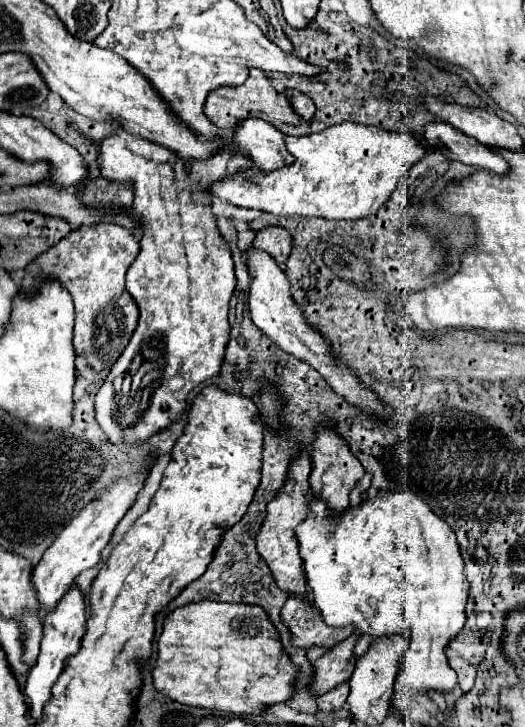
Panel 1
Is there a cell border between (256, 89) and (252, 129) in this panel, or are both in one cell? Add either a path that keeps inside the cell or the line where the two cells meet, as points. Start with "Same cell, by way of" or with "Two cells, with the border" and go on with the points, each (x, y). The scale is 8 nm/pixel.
Two cells, with the border (229, 133), (233, 132), (235, 126), (240, 121), (258, 118), (267, 121), (270, 125), (276, 127), (278, 131), (284, 133), (285, 136)

